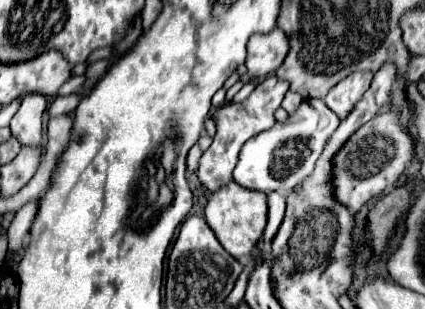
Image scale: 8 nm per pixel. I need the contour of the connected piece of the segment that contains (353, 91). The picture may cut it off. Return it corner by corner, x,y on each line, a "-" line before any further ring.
354,72
346,76
328,92
328,96
324,98
326,106
330,106
330,110
338,114
340,120
344,120
350,114
350,110
360,102
364,92
370,88
372,76
372,72

